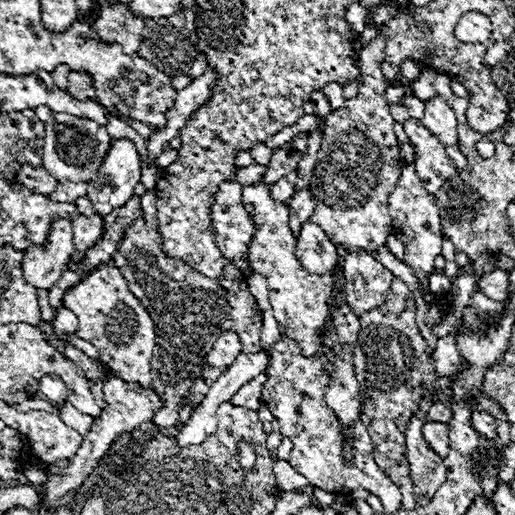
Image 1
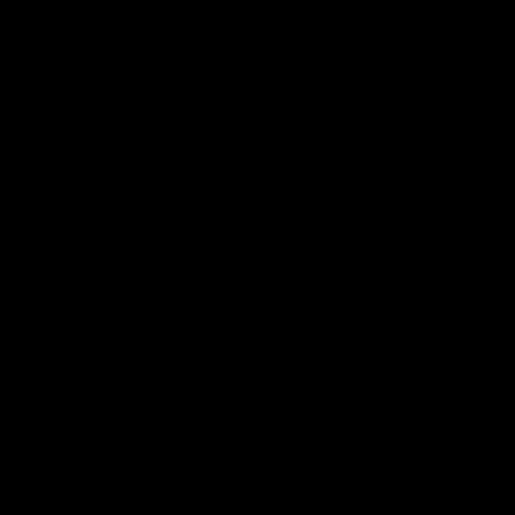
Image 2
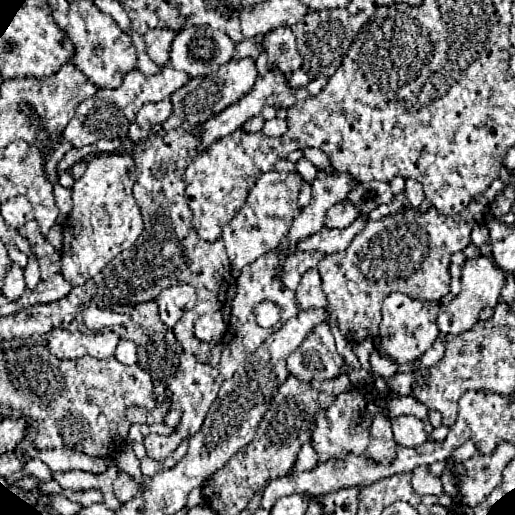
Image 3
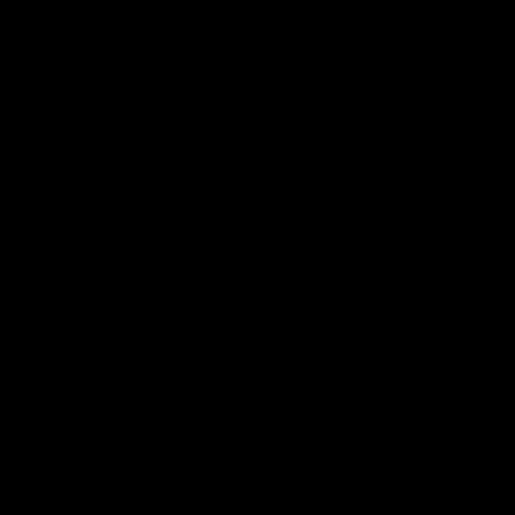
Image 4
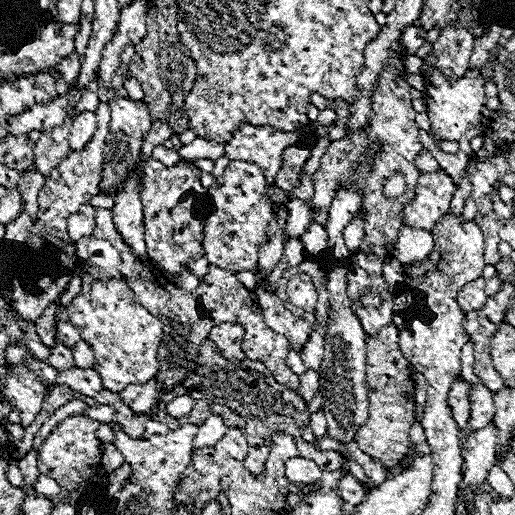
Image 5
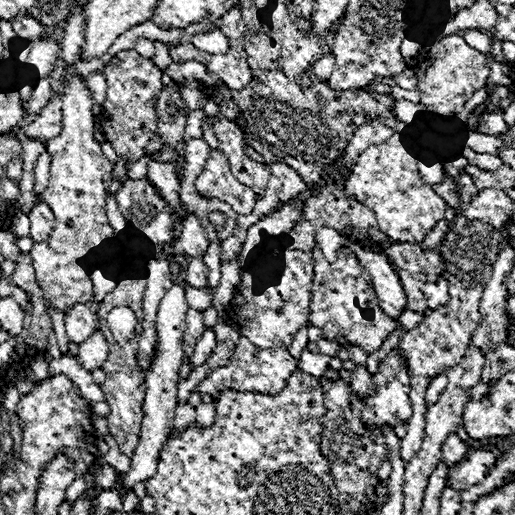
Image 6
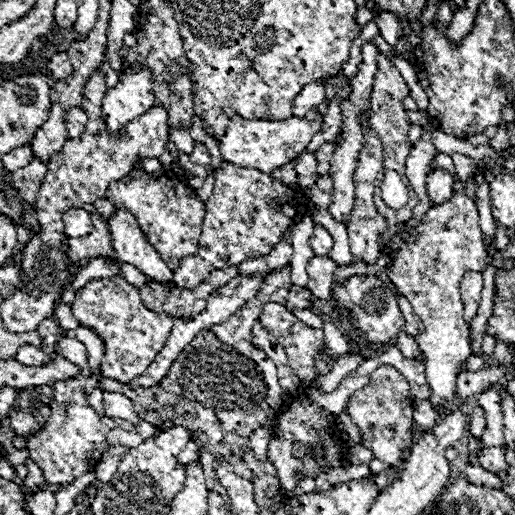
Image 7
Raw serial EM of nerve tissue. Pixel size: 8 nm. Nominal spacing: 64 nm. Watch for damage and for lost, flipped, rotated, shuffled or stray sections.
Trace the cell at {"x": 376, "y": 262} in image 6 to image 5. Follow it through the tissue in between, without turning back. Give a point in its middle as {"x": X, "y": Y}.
{"x": 128, "y": 214}

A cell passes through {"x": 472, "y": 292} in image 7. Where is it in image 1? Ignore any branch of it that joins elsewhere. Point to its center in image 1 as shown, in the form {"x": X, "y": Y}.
{"x": 495, "y": 286}

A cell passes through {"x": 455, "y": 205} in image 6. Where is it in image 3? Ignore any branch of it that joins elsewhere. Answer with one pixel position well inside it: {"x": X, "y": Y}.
{"x": 62, "y": 195}

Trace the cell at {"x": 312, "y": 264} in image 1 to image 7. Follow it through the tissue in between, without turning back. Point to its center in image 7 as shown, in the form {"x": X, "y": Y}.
{"x": 322, "y": 243}

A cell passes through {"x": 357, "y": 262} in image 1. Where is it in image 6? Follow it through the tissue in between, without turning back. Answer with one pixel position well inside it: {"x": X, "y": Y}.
{"x": 147, "y": 215}

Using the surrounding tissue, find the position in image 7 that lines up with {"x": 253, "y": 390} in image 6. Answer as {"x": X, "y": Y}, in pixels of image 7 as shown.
{"x": 261, "y": 125}

